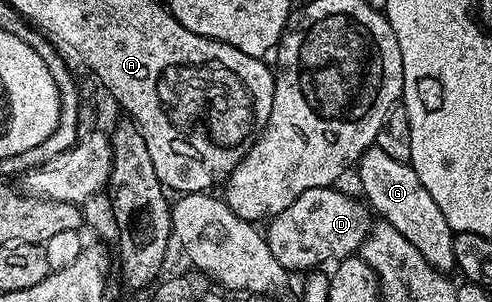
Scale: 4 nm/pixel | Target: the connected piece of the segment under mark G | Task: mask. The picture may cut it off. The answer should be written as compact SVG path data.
M373 146L360 157L357 164L359 171L359 183L363 186L362 198L369 204L370 210L382 222L393 225L401 237L412 242L421 255L438 271L451 273L456 270L455 257L453 255L453 241L455 235L452 232L449 221L445 221L445 213L437 209L437 201L429 197L429 189L421 185L421 177L411 167L410 163L396 161L389 157L381 148Z

